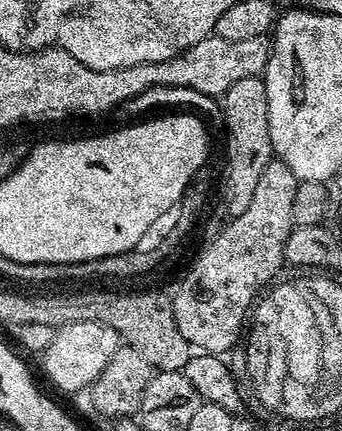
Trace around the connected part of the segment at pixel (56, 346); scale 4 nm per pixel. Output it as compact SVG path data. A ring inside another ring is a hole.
M76 322L56 327L51 344L47 344L45 353L40 355L39 362L45 374L61 390L69 394L88 391L93 381L107 368L107 360L115 356L117 347L122 345L121 335L116 334L110 326L102 322Z

